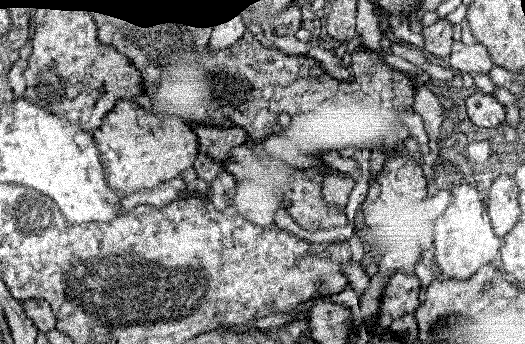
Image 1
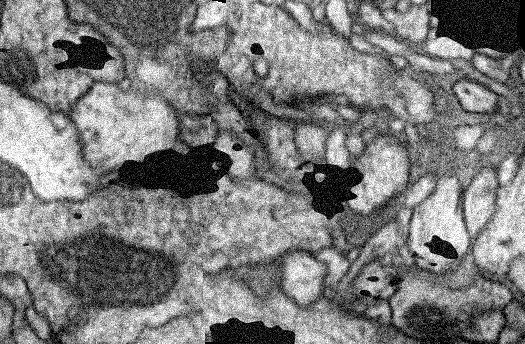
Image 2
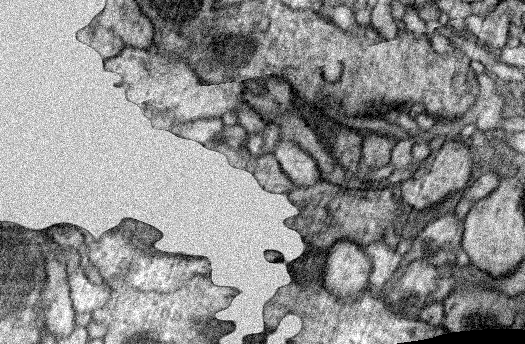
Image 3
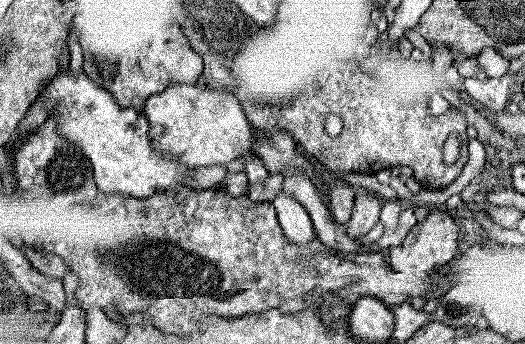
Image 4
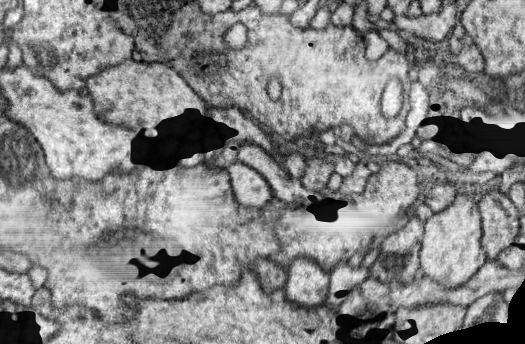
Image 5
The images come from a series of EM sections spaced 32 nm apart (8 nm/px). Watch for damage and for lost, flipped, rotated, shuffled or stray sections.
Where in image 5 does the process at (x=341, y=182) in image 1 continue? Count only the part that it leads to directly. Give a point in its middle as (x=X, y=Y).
(x=320, y=168)

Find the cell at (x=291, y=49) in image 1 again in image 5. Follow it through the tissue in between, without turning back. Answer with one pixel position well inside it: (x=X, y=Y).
(x=271, y=4)

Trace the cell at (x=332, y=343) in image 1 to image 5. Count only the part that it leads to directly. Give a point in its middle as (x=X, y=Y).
(x=306, y=285)

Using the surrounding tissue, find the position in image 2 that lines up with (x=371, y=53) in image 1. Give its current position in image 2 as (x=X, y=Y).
(x=341, y=39)

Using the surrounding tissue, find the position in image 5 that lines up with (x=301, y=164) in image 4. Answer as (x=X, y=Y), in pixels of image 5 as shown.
(x=251, y=130)

